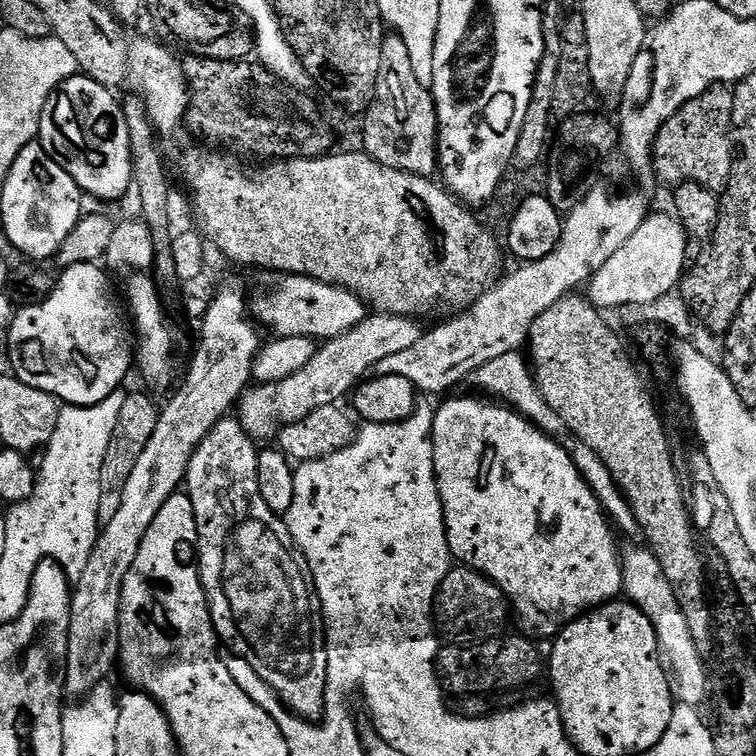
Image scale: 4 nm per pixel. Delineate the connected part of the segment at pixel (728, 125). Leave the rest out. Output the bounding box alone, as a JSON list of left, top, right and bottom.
[654,86,734,190]

